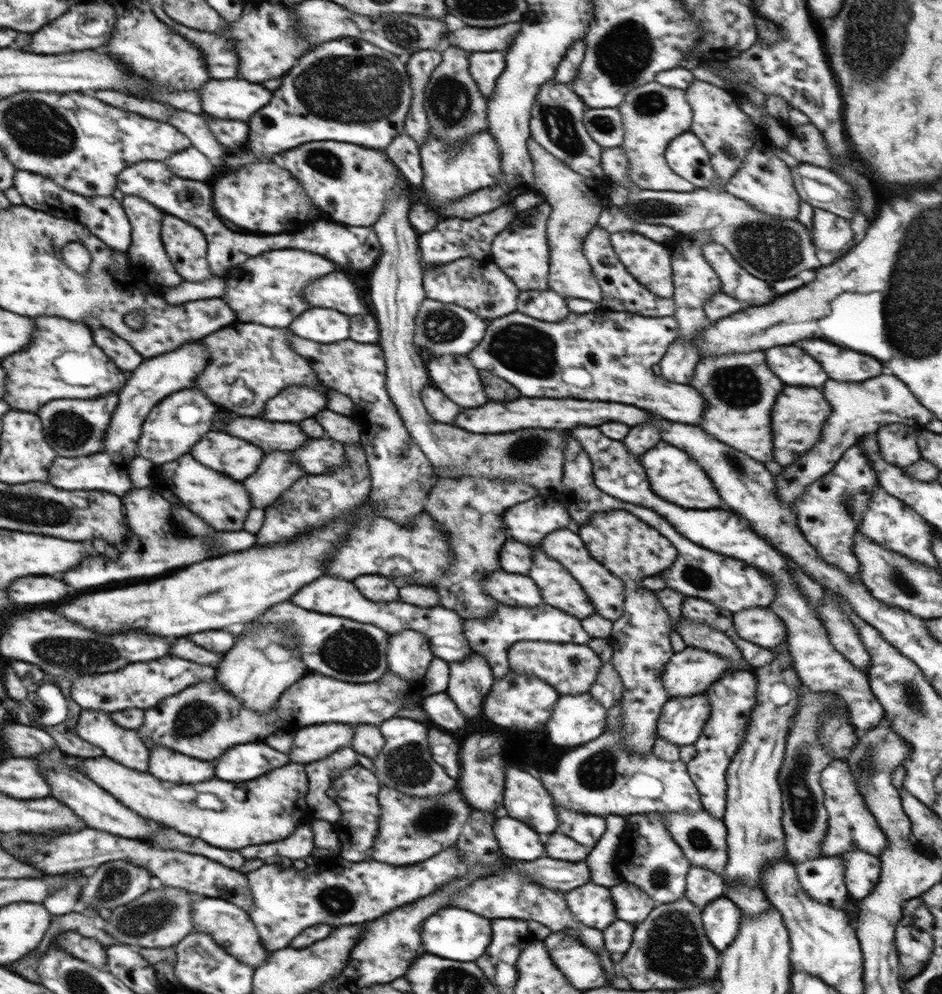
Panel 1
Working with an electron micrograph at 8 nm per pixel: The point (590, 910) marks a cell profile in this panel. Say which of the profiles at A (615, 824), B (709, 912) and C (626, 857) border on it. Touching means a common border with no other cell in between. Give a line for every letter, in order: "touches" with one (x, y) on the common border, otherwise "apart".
A: touches (601, 885)
B: apart
C: apart

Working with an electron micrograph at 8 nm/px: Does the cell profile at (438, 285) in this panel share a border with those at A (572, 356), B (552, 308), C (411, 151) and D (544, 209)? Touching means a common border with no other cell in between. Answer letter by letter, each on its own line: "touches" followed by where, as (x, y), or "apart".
A: touches (502, 315)
B: touches (517, 299)
C: apart
D: touches (506, 275)

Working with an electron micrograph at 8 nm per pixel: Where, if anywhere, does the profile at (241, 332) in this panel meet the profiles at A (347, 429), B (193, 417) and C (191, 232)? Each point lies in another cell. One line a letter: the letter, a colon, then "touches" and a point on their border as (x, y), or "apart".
A: touches (339, 413)
B: touches (207, 396)
C: apart

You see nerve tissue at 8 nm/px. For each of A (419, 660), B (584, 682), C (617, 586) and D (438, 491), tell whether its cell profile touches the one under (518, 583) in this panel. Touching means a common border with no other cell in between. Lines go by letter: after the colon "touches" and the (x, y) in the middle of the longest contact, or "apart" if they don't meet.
A: apart
B: apart
C: apart
D: touches (482, 586)

